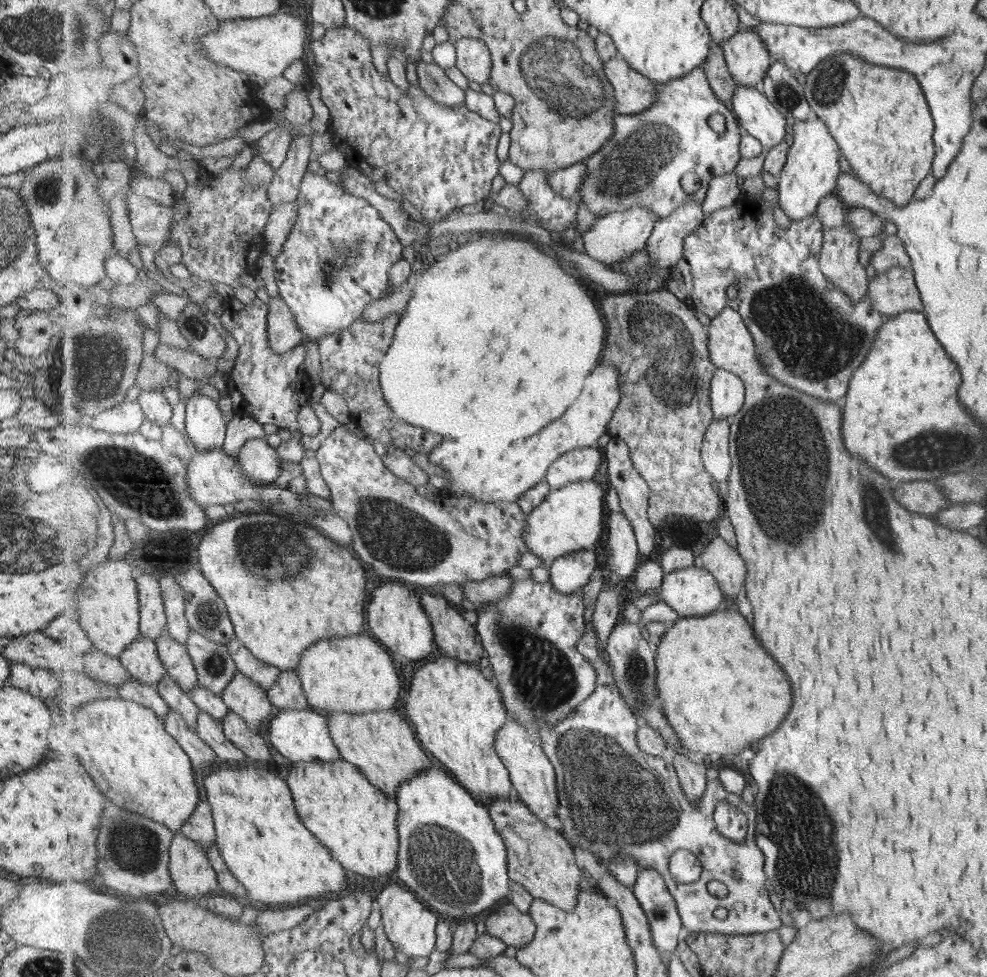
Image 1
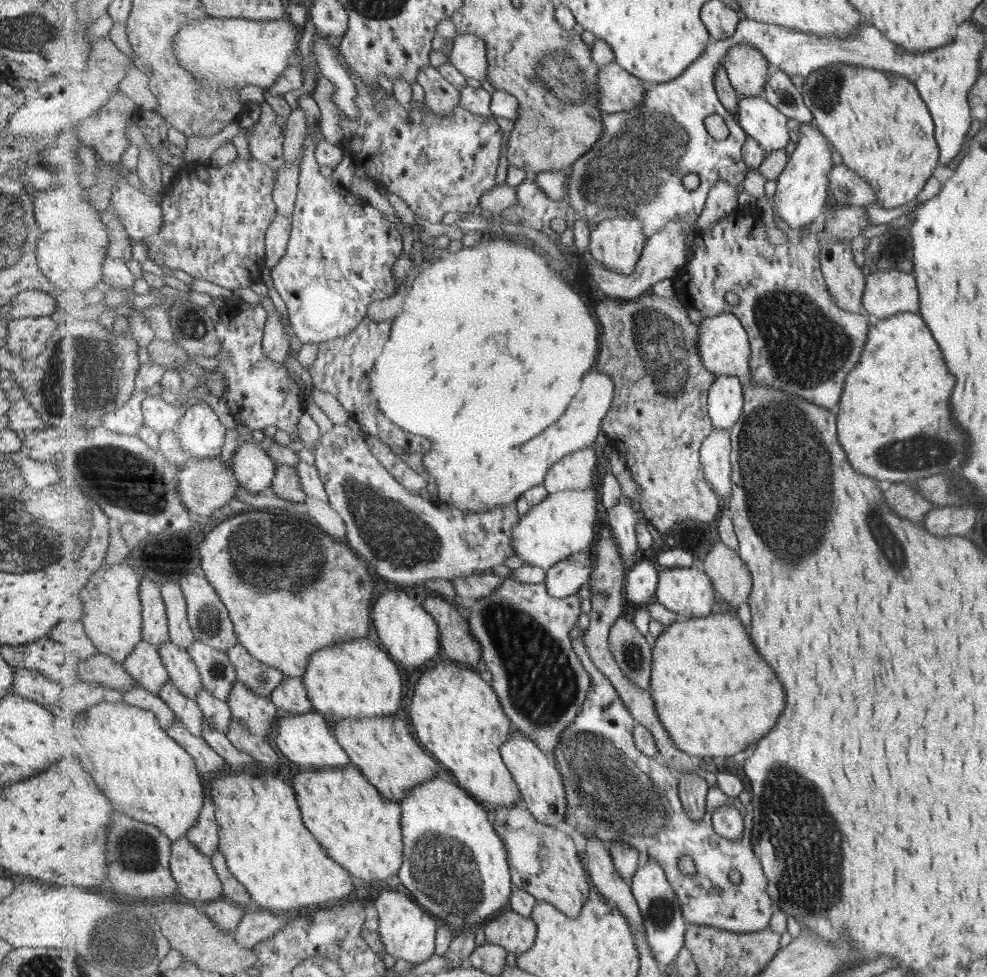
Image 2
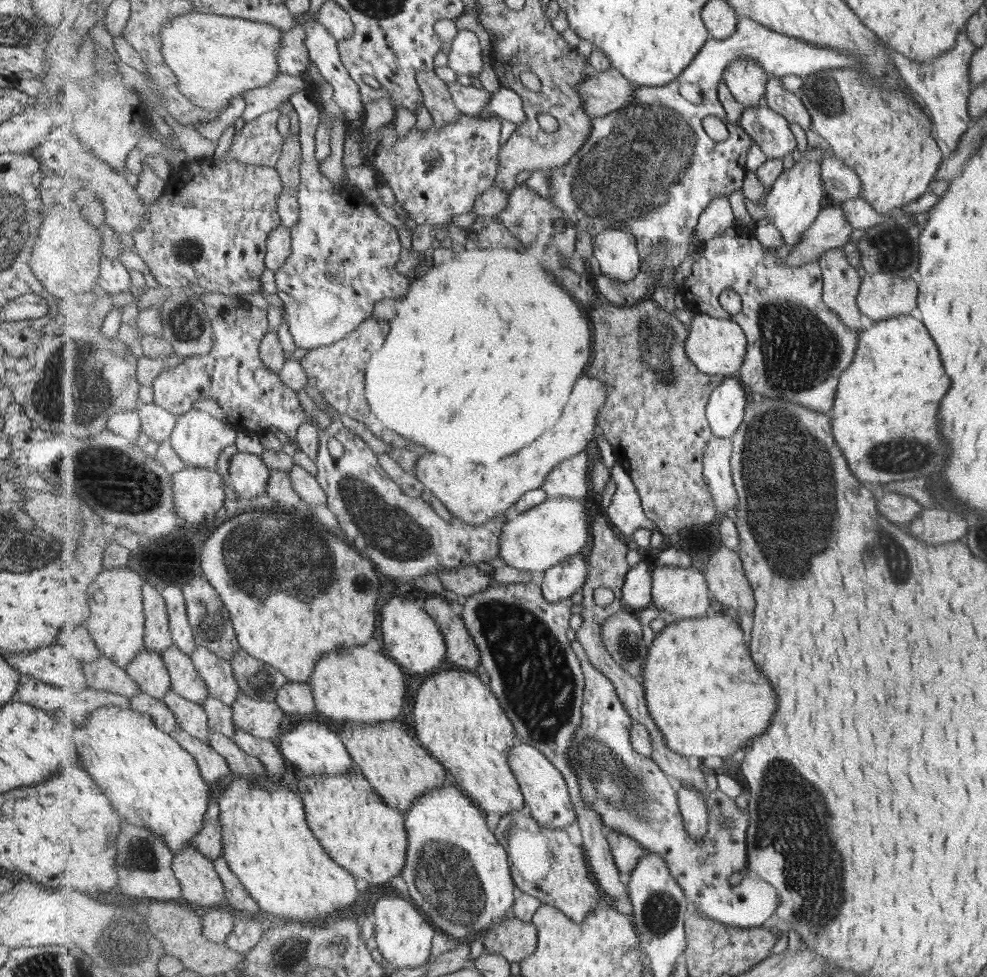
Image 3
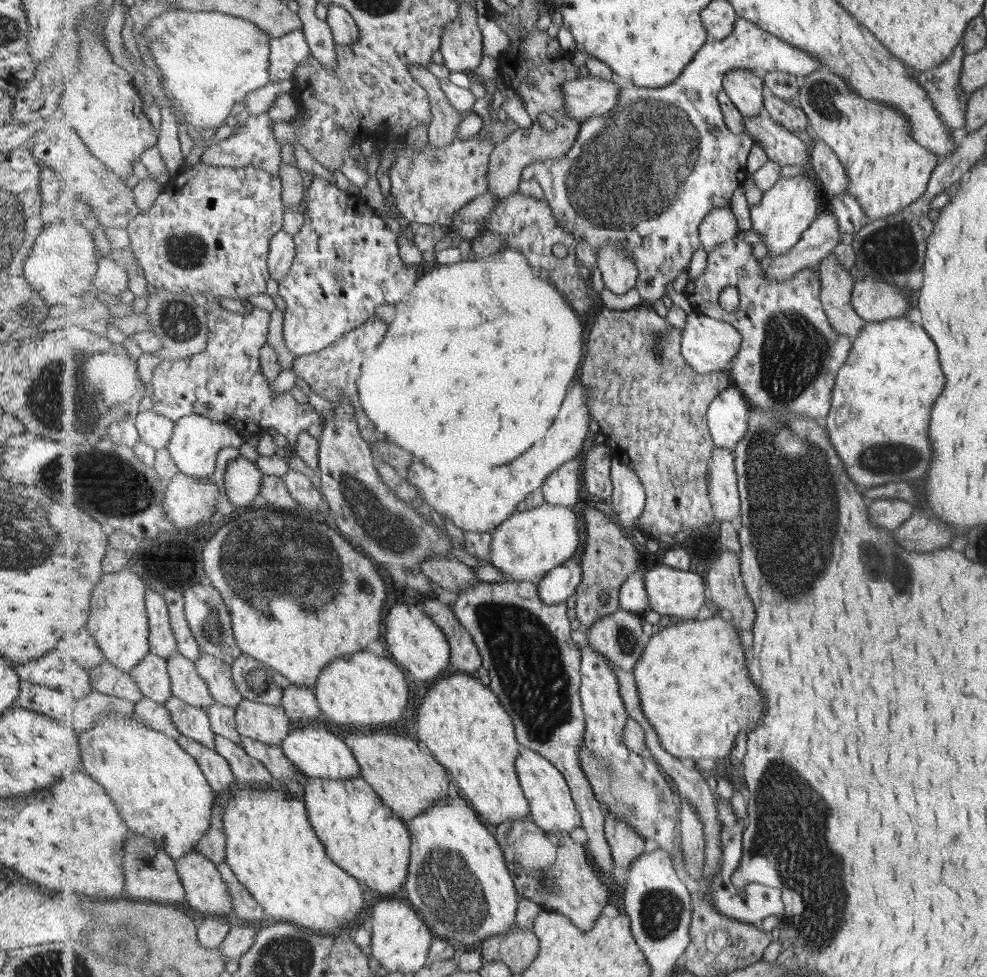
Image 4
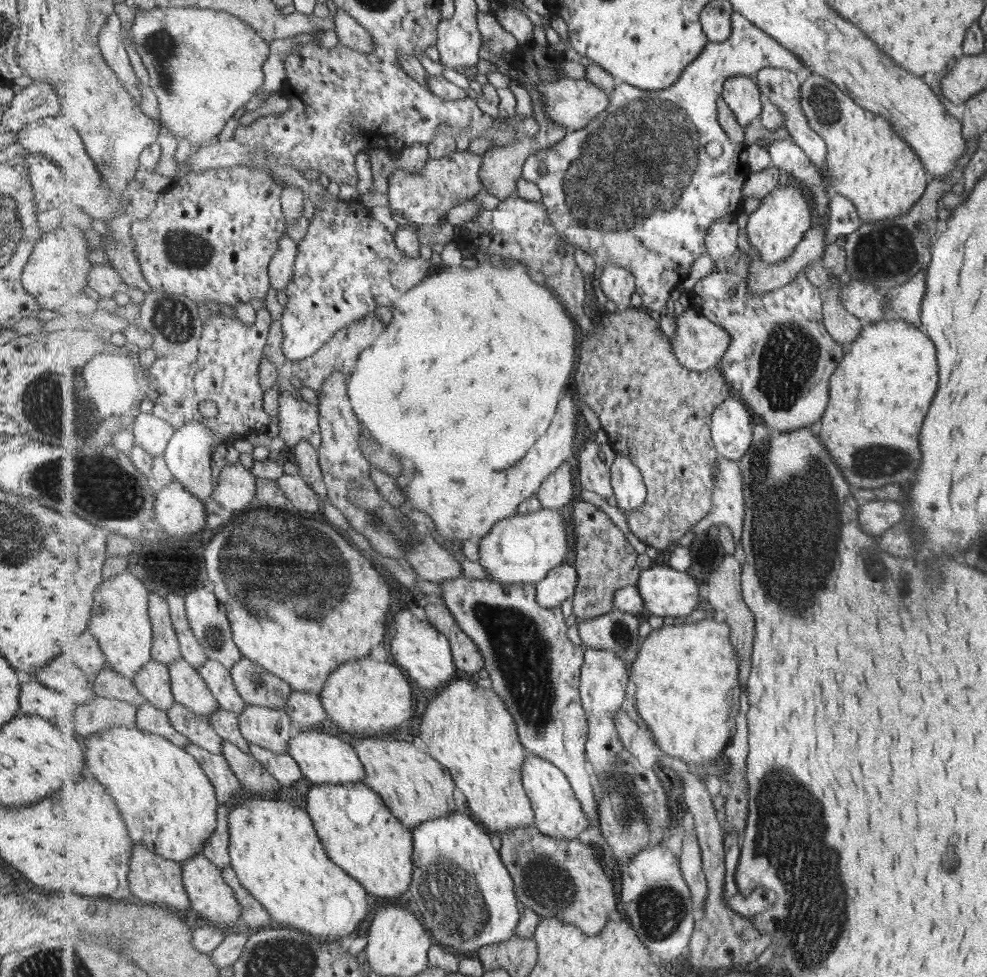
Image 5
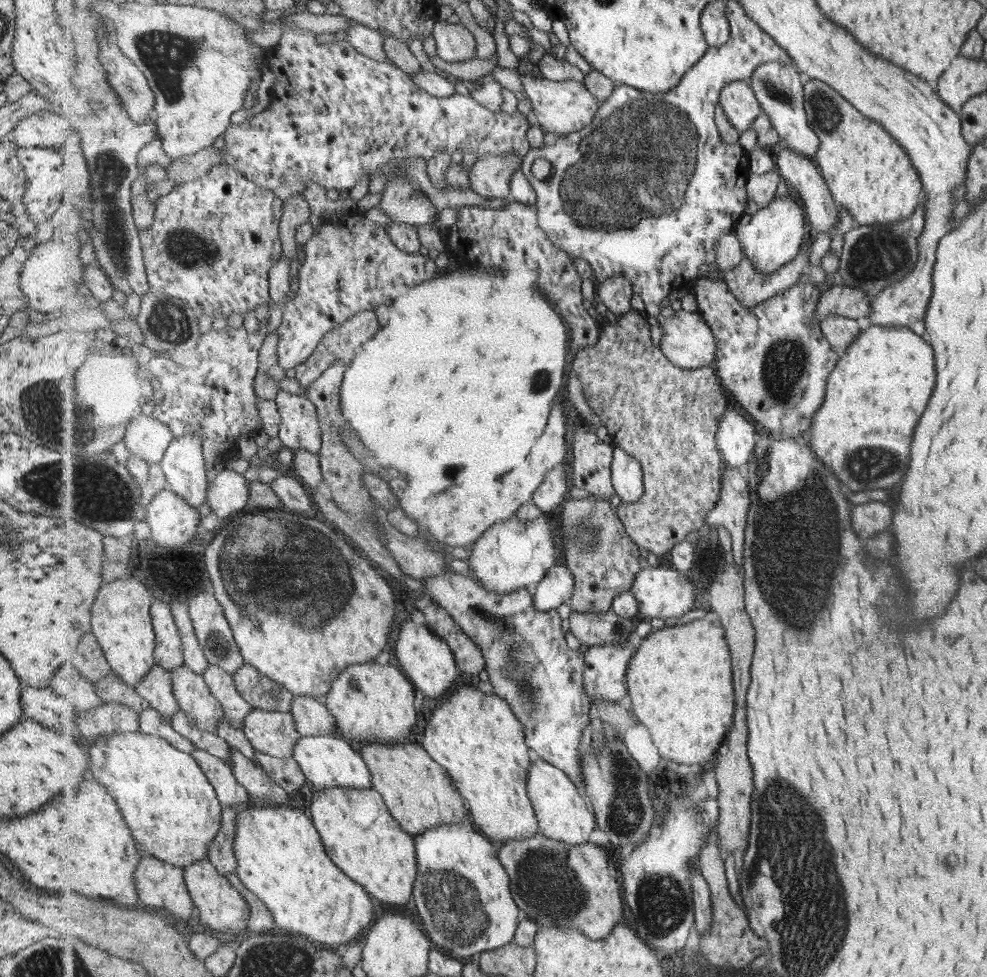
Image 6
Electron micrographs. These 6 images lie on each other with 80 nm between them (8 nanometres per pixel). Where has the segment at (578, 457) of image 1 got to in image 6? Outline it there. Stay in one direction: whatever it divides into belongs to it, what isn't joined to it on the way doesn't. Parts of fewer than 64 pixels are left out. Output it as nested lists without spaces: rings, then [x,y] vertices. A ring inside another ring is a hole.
[[[566,463],[559,464],[549,475],[541,487],[535,492],[533,500],[545,513],[557,510],[567,500],[569,484],[567,484]]]

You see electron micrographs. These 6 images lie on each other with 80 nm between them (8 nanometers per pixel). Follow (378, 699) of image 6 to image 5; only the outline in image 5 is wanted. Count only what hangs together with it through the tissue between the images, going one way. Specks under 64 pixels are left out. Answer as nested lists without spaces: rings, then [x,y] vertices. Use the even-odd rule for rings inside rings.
[[[367,655],[344,662],[326,680],[319,694],[330,720],[344,736],[358,738],[387,737],[413,718],[413,690],[411,679],[389,662],[379,662]]]

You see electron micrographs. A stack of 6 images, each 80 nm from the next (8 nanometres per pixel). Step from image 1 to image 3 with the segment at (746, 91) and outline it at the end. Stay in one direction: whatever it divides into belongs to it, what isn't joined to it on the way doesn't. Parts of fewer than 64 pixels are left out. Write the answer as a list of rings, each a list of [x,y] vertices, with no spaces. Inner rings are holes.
[[[763,103],[754,109],[746,108],[739,125],[754,139],[769,159],[781,158],[787,154],[798,154],[795,134],[789,128],[789,121]]]

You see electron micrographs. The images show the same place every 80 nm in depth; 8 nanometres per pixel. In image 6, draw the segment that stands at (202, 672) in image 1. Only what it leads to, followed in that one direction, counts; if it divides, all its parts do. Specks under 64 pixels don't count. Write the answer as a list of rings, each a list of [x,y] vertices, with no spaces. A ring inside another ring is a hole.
[[[210,664],[202,675],[210,686],[210,691],[222,703],[226,716],[232,720],[232,725],[243,728],[245,717],[254,706],[251,706],[239,692],[234,675],[216,664]]]

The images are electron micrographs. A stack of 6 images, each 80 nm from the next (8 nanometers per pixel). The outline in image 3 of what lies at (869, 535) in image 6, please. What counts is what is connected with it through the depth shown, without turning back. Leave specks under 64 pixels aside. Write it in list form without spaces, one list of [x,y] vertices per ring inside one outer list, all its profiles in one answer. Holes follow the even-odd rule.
[[[885,491],[878,499],[879,512],[895,524],[909,524],[911,520],[915,519],[921,513],[922,506],[910,496],[905,496],[891,491]]]

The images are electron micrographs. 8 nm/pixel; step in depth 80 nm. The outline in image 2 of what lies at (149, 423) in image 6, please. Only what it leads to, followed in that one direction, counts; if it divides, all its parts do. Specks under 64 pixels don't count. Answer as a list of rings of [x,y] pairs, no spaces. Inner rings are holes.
[[[159,394],[147,395],[141,400],[140,410],[143,425],[158,435],[163,431],[175,429],[177,422],[184,415],[184,410],[165,402]]]

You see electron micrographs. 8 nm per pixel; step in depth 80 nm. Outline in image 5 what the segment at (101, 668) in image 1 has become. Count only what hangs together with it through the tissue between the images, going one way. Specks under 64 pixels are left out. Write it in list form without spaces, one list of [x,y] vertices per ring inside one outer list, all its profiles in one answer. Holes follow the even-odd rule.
[[[109,664],[92,679],[92,687],[97,696],[132,702],[139,709],[149,705],[147,697],[139,692],[134,680],[117,672]]]

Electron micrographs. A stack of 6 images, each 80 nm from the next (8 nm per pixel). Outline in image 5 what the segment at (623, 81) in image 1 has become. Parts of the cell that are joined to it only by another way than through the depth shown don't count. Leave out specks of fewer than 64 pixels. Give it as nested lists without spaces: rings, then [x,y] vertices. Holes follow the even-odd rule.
[[[565,77],[555,82],[540,82],[536,89],[544,96],[547,118],[568,128],[569,132],[585,129],[598,114],[605,113],[611,105],[611,94],[587,78],[579,80]]]

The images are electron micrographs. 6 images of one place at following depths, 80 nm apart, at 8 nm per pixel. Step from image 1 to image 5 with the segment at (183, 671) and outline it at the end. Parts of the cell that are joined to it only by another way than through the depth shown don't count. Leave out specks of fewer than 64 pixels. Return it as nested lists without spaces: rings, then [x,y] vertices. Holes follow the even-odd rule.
[[[184,657],[173,661],[169,667],[176,702],[191,707],[197,714],[211,718],[220,704],[198,669]]]

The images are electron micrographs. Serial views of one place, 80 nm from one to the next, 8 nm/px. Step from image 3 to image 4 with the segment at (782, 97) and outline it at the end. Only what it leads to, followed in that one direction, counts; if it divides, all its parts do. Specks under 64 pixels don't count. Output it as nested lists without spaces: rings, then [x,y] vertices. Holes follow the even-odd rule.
[[[769,87],[764,89],[765,110],[789,130],[807,130],[810,128],[808,114],[802,110],[797,101],[781,100]]]

